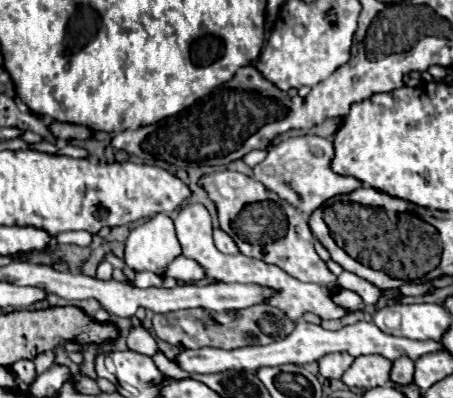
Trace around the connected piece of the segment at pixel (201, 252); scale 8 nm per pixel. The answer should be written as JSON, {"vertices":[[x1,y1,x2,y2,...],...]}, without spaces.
{"vertices":[[190,203,190,205,182,207,174,225,176,225,178,241,182,245,182,255,196,261,204,269,208,283,254,283,260,287,268,287,274,291,274,295,264,299,264,305,280,309,292,323,302,319,304,313,308,313,308,311,318,315,320,319,342,319,344,315,348,315,348,311,344,311,344,307,336,307,336,303,332,303,330,295,324,293,322,287,316,283,300,283,298,279,292,279,292,275,288,275,280,267,246,257,242,253,238,253,238,255,220,253,214,245,212,219,210,219,210,213,204,205]]}

